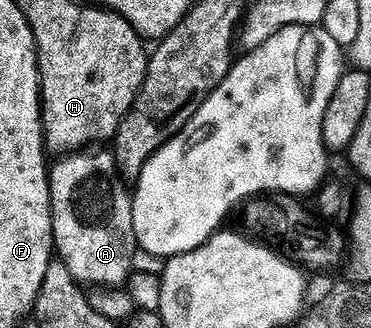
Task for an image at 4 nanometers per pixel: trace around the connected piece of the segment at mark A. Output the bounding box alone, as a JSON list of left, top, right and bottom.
[52,151,138,290]

